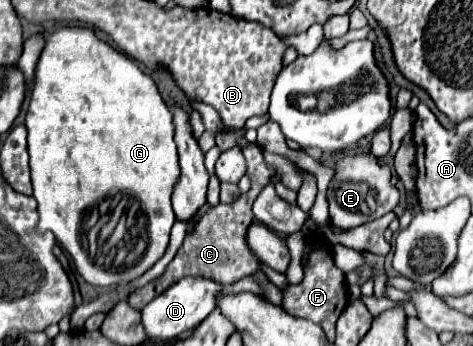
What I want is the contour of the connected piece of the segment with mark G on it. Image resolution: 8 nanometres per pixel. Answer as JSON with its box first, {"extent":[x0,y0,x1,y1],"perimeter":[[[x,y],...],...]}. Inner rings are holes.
{"extent":[25,24,179,286],"perimeter":[[[81,24],[61,26],[47,38],[43,54],[37,62],[35,84],[25,116],[25,126],[29,130],[33,198],[39,202],[37,230],[51,230],[57,236],[57,240],[65,246],[65,250],[73,256],[77,272],[93,286],[119,286],[147,272],[165,254],[165,248],[169,244],[169,232],[175,222],[171,192],[179,176],[171,112],[163,102],[161,92],[151,74],[145,74],[143,66],[137,60],[125,56],[123,52],[111,48],[107,42],[99,40],[93,28]],[[103,230],[107,230],[109,236],[101,236]],[[81,242],[89,252],[81,248]],[[89,254],[97,264],[109,268],[97,268],[97,264],[89,260]]]}

